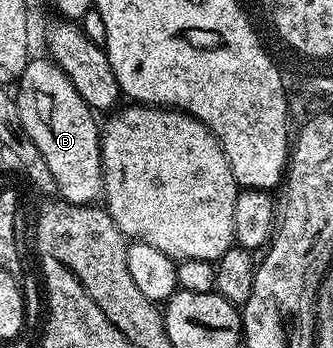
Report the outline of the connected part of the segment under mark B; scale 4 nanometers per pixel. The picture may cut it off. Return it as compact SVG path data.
M35 56L30 60L24 67L24 75L16 83L20 123L24 131L28 131L32 143L40 147L40 155L44 155L44 163L48 163L48 171L52 171L52 182L55 186L58 185L59 191L62 192L61 200L71 205L89 205L97 202L104 193L100 125L94 122L95 110L91 109L88 103L84 103L84 99L80 99L80 91L72 87L68 75L64 75L64 71L53 59L43 57Z

